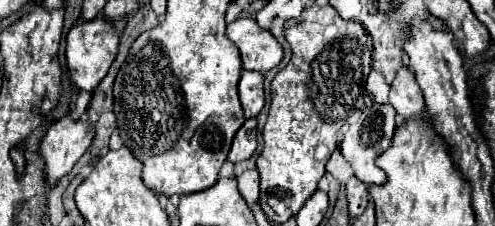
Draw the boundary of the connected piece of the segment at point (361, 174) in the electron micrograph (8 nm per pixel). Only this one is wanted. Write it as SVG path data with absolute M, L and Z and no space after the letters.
M373 102L371 106L367 106L359 114L359 120L353 122L345 130L345 138L341 142L341 154L353 166L355 176L361 182L365 182L365 184L383 184L385 182L385 172L375 166L375 158L389 148L391 136L393 136L395 128L397 128L397 120L395 118L397 118L397 112L395 112L395 108L391 108L391 104L377 104L377 102Z

